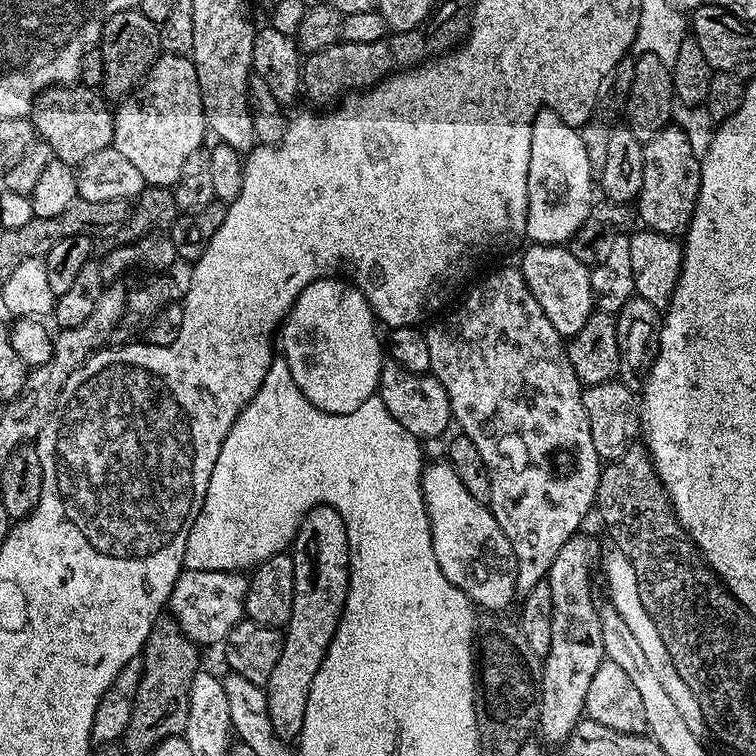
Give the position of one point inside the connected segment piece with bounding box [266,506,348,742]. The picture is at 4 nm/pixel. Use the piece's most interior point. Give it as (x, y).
(320, 553)

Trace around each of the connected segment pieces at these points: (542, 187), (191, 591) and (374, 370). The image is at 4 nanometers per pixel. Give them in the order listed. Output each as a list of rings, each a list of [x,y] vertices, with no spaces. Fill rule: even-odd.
[[[542,110],[534,118],[530,134],[530,166],[528,167],[528,221],[526,236],[533,244],[567,245],[568,241],[586,222],[594,197],[594,177],[590,158],[586,158],[586,146],[582,146],[579,131],[572,128],[558,114]]]
[[[184,570],[174,582],[174,590],[170,594],[166,605],[172,619],[178,622],[178,626],[184,631],[184,635],[190,637],[198,646],[204,644],[223,645],[227,640],[230,630],[245,619],[244,599],[248,593],[249,577],[240,572],[215,572],[214,570]]]
[[[325,278],[306,286],[298,294],[278,332],[279,347],[280,344],[284,347],[282,358],[287,362],[298,390],[302,390],[315,408],[330,414],[350,414],[358,410],[362,402],[373,399],[380,387],[380,371],[386,363],[386,348],[381,337],[380,340],[376,337],[378,321],[372,314],[372,307],[359,288],[348,284],[343,284],[340,278]]]

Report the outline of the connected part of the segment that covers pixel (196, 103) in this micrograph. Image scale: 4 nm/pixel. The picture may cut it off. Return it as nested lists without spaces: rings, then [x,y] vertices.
[[[161,54],[152,63],[152,69],[144,77],[144,83],[136,89],[131,98],[125,99],[115,109],[112,117],[111,147],[124,155],[141,172],[145,185],[175,186],[180,175],[192,158],[201,151],[200,143],[206,137],[206,121],[202,94],[199,90],[195,62],[188,56]]]

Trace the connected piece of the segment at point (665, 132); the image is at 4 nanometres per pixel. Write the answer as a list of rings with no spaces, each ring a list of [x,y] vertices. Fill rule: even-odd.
[[[675,126],[664,128],[653,140],[644,144],[642,186],[634,201],[634,212],[647,231],[673,238],[683,237],[687,233],[700,193],[700,161],[701,157],[694,154],[694,146],[690,146],[690,138],[686,138],[684,131]]]

